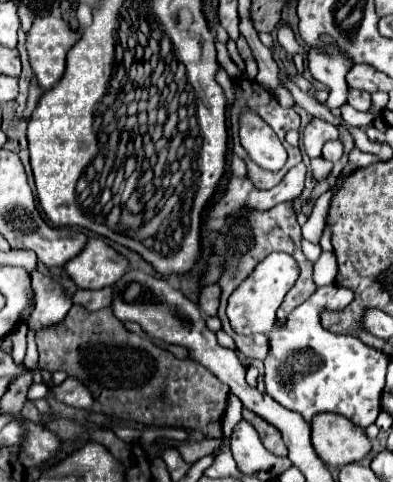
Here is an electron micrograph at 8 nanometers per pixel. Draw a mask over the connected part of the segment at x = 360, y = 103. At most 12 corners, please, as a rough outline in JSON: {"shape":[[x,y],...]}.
{"shape":[[349,88],[347,103],[358,111],[370,108],[370,93]]}

